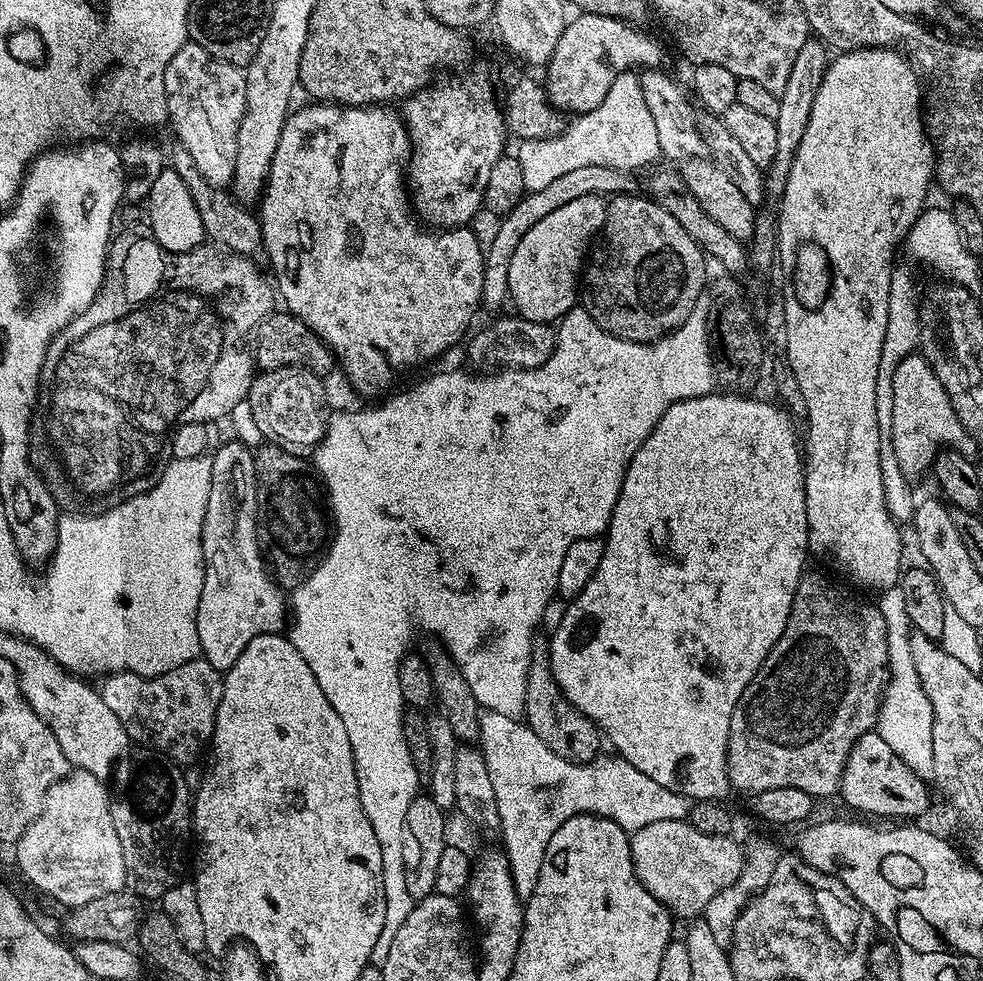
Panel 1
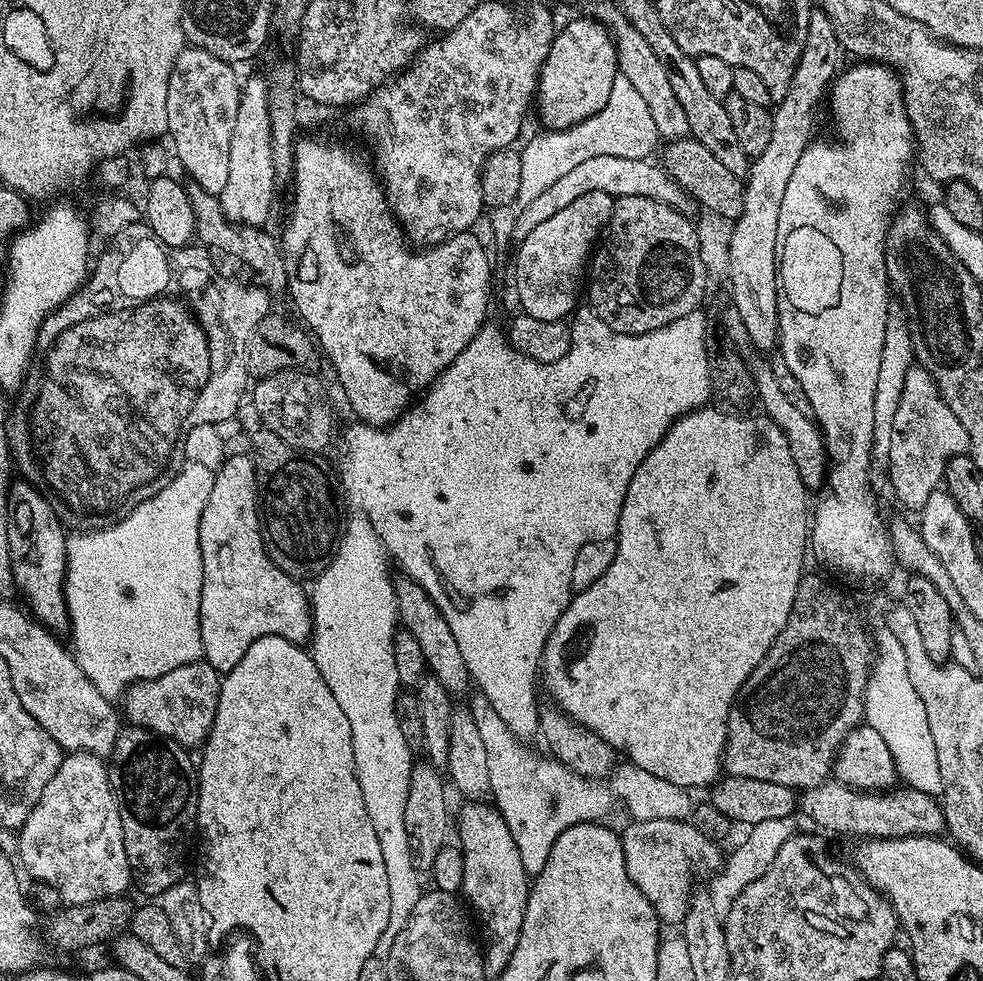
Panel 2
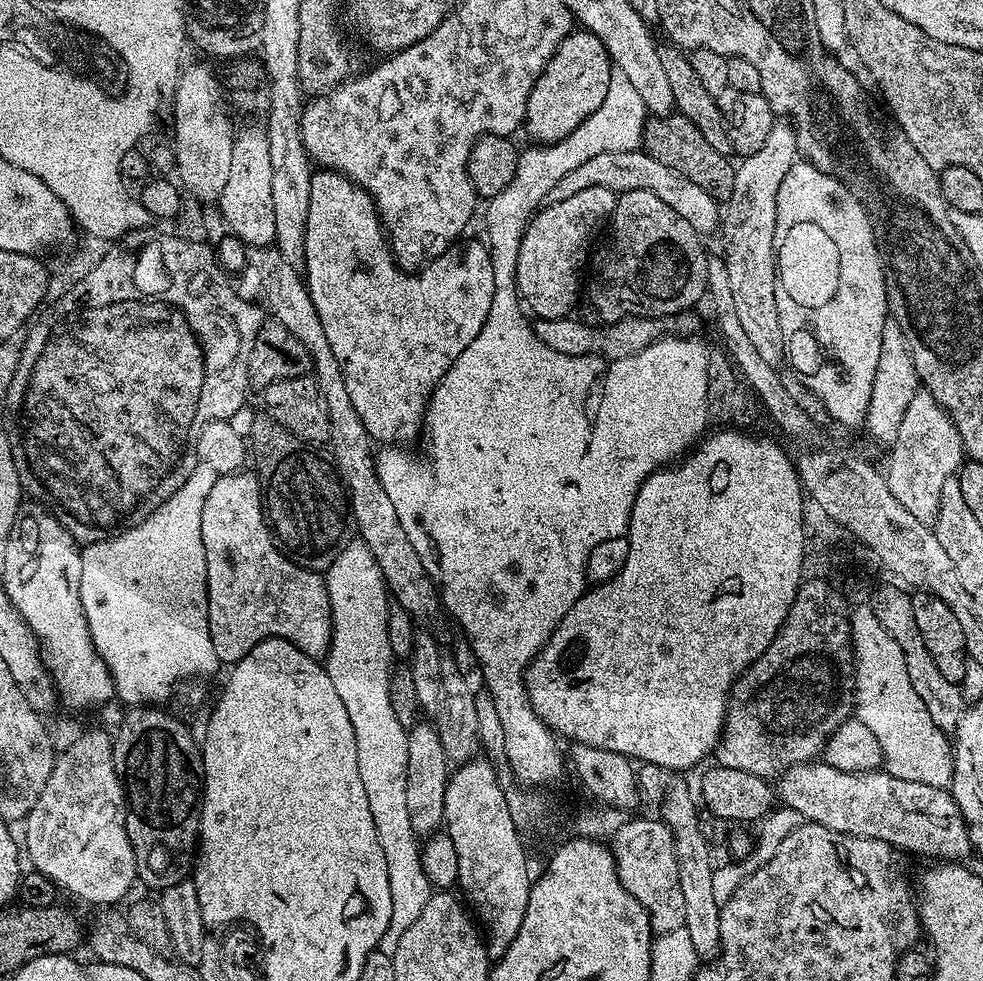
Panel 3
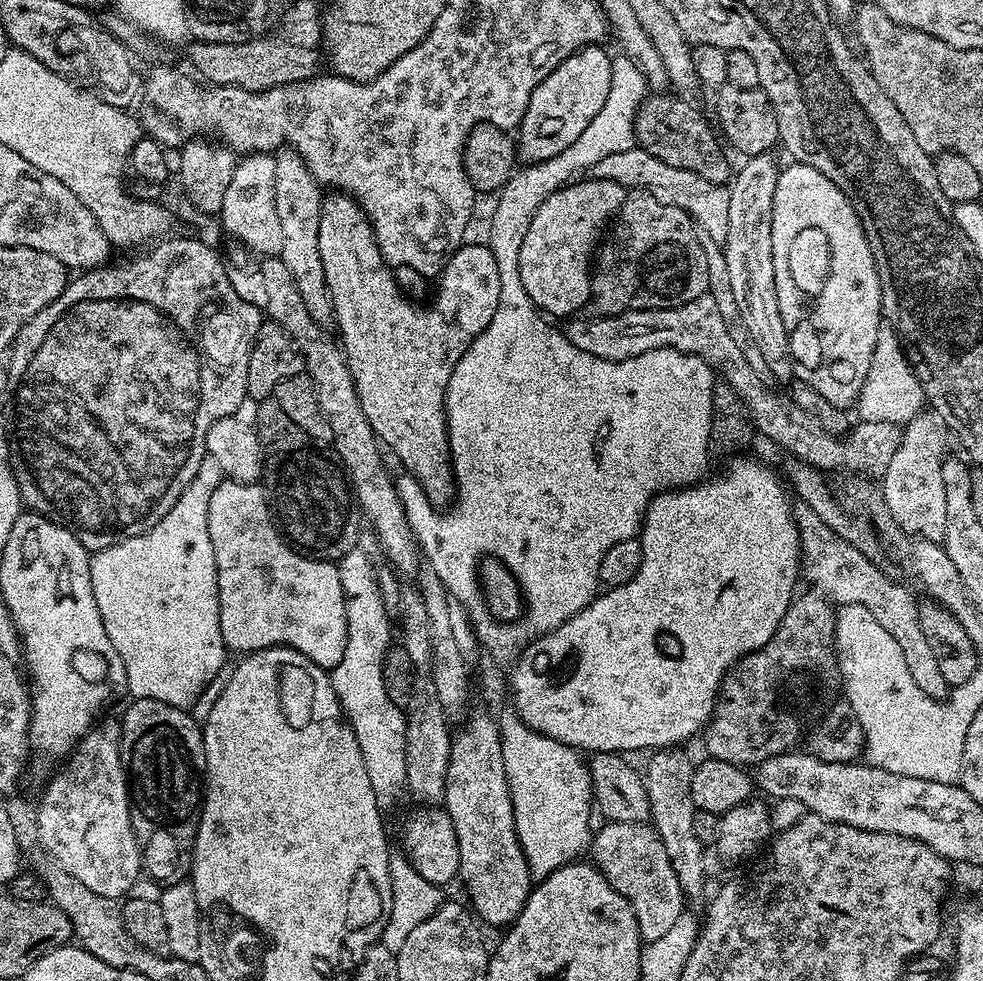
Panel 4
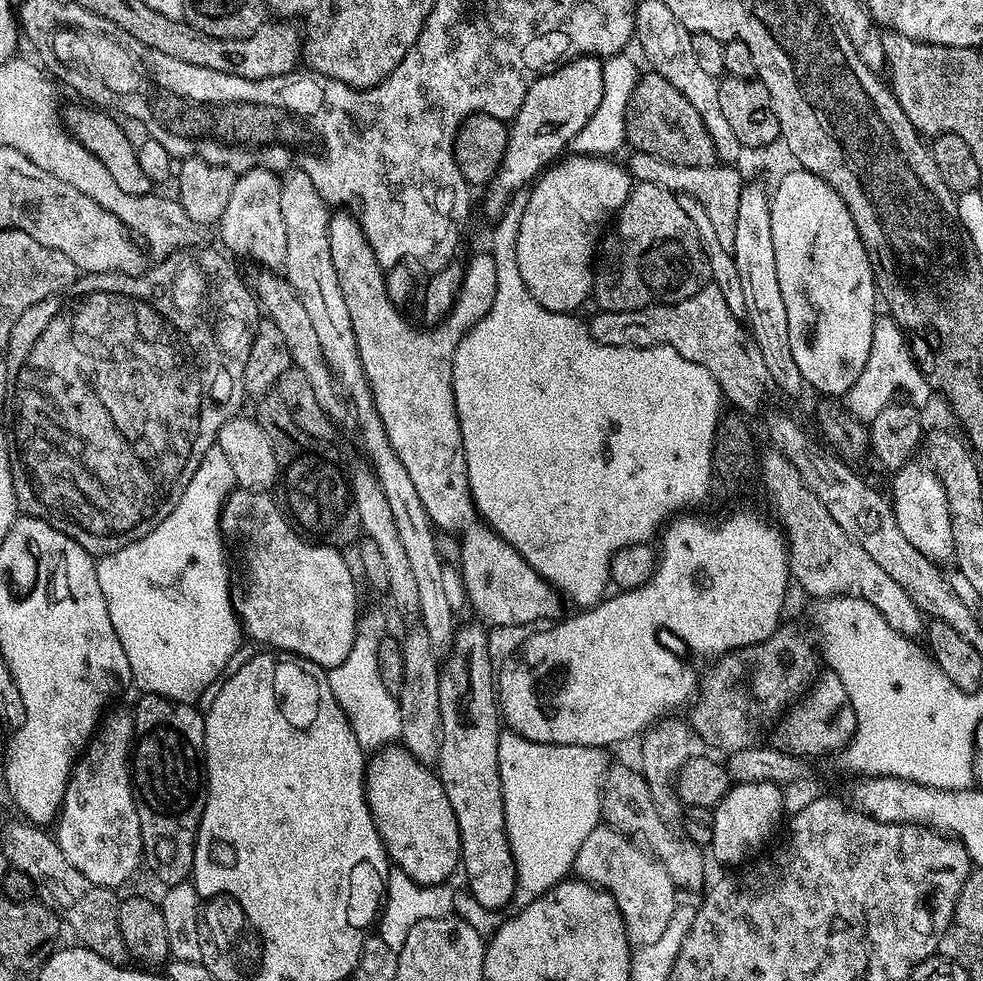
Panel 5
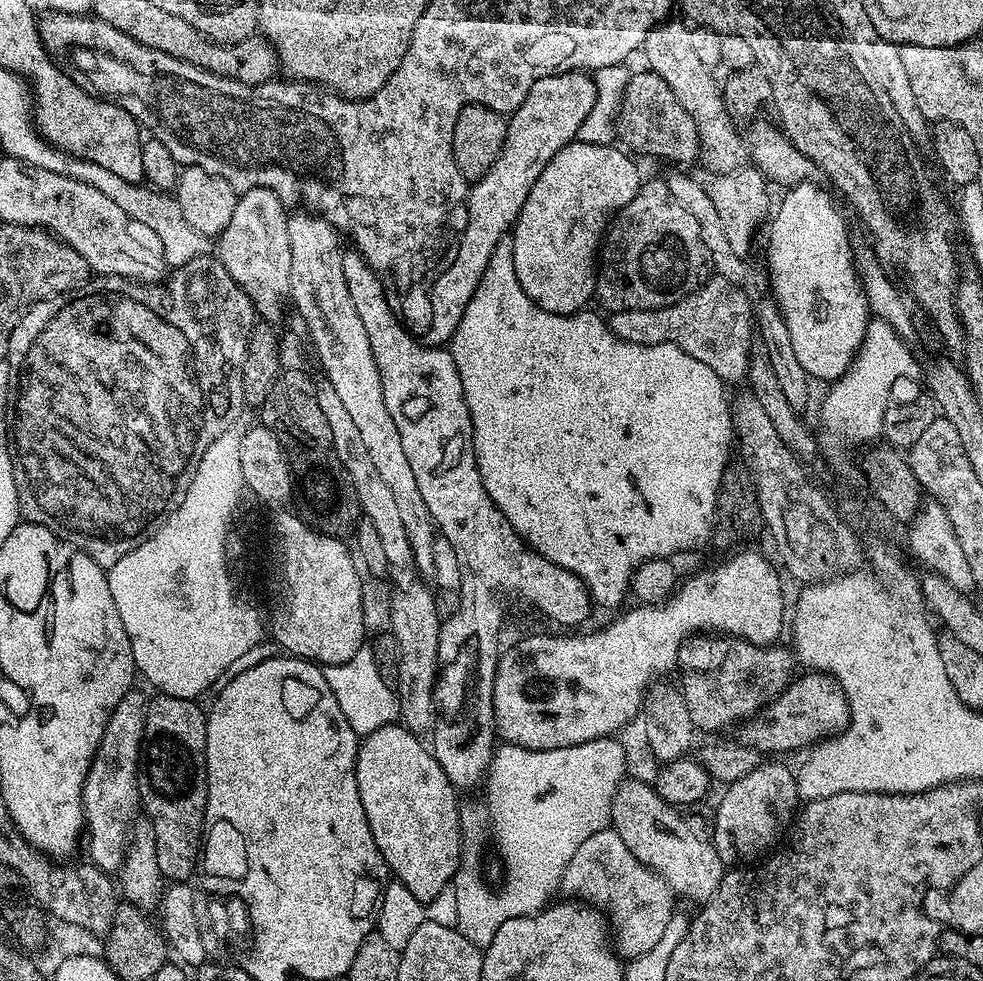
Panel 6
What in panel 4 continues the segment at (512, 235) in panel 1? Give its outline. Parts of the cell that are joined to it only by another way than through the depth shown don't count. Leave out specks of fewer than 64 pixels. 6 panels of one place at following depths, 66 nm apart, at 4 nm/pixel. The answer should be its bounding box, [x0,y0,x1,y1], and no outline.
[590,146,730,246]

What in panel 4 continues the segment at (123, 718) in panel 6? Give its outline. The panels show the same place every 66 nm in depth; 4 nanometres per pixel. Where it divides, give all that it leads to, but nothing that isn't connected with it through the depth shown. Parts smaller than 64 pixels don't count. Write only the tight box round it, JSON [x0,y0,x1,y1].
[36,720,142,898]

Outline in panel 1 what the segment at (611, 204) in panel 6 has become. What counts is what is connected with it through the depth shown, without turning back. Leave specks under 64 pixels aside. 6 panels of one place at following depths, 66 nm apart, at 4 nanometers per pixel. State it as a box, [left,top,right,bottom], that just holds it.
[508,196,607,324]

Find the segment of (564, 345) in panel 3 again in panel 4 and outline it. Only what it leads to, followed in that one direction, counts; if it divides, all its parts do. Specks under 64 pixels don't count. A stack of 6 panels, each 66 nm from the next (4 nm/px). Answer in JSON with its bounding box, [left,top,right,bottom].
[566,295,903,479]

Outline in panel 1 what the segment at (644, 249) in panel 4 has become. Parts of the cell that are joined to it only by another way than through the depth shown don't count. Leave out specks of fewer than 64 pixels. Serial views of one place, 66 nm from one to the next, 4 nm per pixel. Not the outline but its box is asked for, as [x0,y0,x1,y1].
[582,194,706,344]

